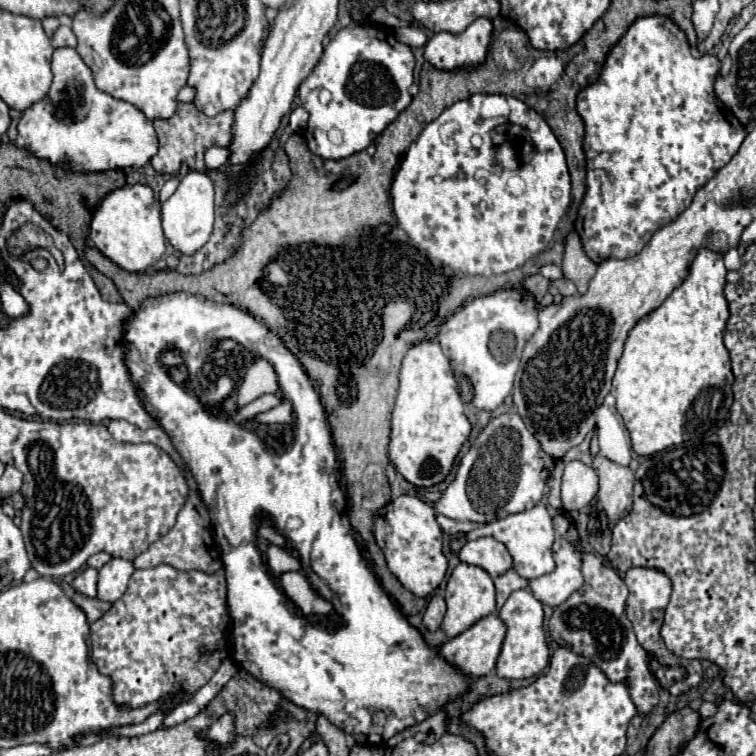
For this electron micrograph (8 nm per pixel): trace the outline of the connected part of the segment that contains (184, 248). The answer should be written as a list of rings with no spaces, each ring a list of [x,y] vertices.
[[[188,170],[176,192],[162,204],[162,228],[166,240],[182,254],[200,250],[212,234],[214,224],[214,184],[207,173]]]

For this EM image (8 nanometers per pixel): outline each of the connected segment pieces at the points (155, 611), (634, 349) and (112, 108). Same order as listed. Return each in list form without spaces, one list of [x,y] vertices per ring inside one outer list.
[[[158,564],[156,568],[150,570],[136,570],[128,582],[128,590],[124,592],[124,596],[120,600],[116,600],[112,604],[112,608],[98,618],[94,624],[90,624],[90,642],[92,642],[92,652],[90,658],[92,662],[98,666],[98,672],[108,676],[112,680],[112,700],[118,706],[128,706],[128,708],[144,708],[146,704],[158,702],[162,712],[168,712],[176,702],[188,702],[220,668],[220,662],[228,656],[230,652],[230,614],[228,614],[228,604],[226,604],[226,580],[224,580],[224,570],[216,570],[214,574],[208,572],[200,572],[200,570],[176,570],[168,564]]]
[[[698,250],[688,278],[656,310],[640,318],[626,338],[624,352],[612,380],[612,394],[616,398],[616,410],[630,432],[636,454],[650,456],[668,446],[698,438],[710,428],[722,424],[730,414],[734,374],[728,350],[722,342],[730,316],[728,302],[724,298],[726,272],[720,252]]]
[[[56,48],[56,50],[54,50],[54,54],[52,54],[52,74],[54,74],[54,80],[52,80],[52,84],[50,84],[48,94],[46,94],[40,102],[36,102],[36,104],[32,104],[28,110],[24,110],[24,114],[22,114],[20,122],[18,122],[18,134],[26,140],[26,148],[28,148],[36,158],[44,158],[44,160],[52,162],[54,166],[66,168],[66,170],[72,170],[72,172],[102,172],[102,170],[114,170],[114,168],[142,168],[144,164],[150,162],[150,158],[158,152],[158,138],[156,138],[156,132],[154,132],[152,122],[150,122],[136,106],[132,106],[132,104],[128,104],[128,102],[124,102],[124,100],[116,100],[116,98],[112,98],[110,94],[98,90],[96,84],[94,84],[92,70],[84,64],[84,60],[80,58],[80,54],[78,54],[74,48]]]

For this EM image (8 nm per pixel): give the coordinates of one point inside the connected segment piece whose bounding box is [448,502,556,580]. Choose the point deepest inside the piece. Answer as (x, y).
(528, 535)

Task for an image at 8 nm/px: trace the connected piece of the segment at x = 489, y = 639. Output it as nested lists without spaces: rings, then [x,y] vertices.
[[[490,614],[490,616],[482,618],[480,622],[476,622],[472,628],[468,628],[466,632],[462,632],[456,638],[450,638],[448,642],[444,642],[438,648],[438,654],[448,664],[452,664],[458,672],[462,672],[464,676],[468,676],[468,678],[480,678],[480,676],[486,676],[486,674],[490,674],[494,670],[496,658],[498,658],[502,642],[504,642],[504,634],[506,634],[504,622],[498,616]]]

